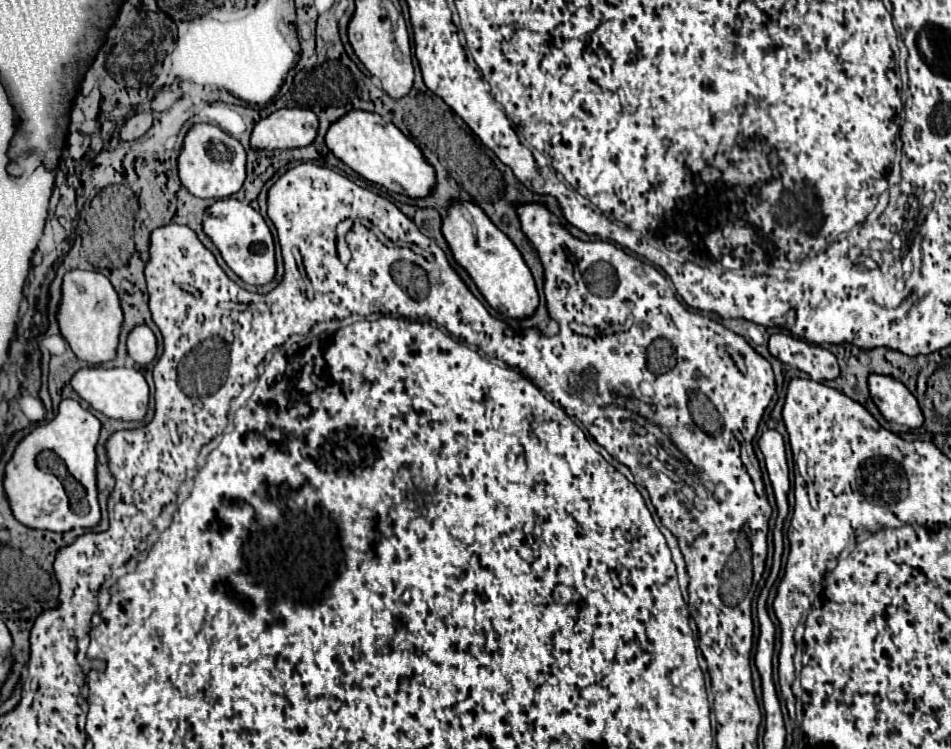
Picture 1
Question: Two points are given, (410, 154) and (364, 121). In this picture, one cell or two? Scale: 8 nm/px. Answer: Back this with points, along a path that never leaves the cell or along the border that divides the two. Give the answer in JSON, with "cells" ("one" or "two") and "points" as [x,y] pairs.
{"cells":"one","points":[[390,157]]}

